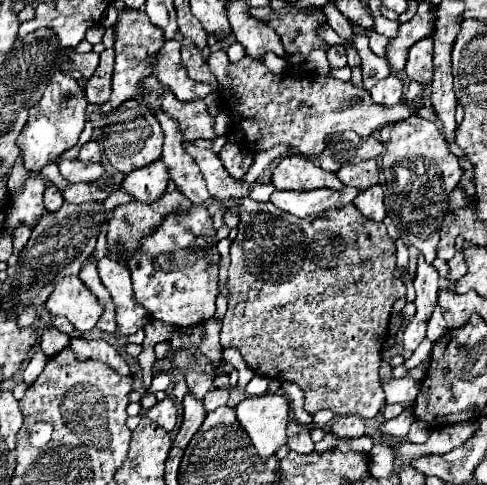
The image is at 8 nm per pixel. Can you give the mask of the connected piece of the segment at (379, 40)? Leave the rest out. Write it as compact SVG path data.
M350 20L349 23L352 27L354 34L366 35L369 38L369 46L373 53L375 53L379 57L385 58L385 47L387 47L389 43L389 39L385 36L375 33L371 29L364 29L355 24L353 24Z

